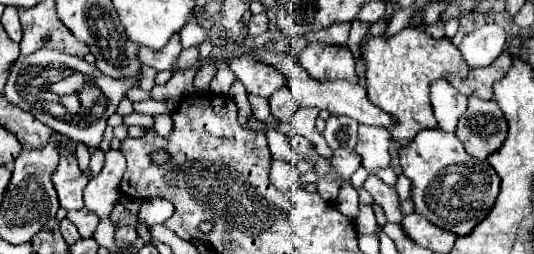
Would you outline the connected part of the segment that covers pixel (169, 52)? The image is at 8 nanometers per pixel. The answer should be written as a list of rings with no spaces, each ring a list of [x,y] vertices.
[[[179,34],[171,36],[171,40],[159,48],[159,50],[151,50],[151,48],[139,48],[139,60],[141,64],[147,64],[155,70],[169,70],[169,72],[177,72],[175,64],[181,52],[181,38]]]

